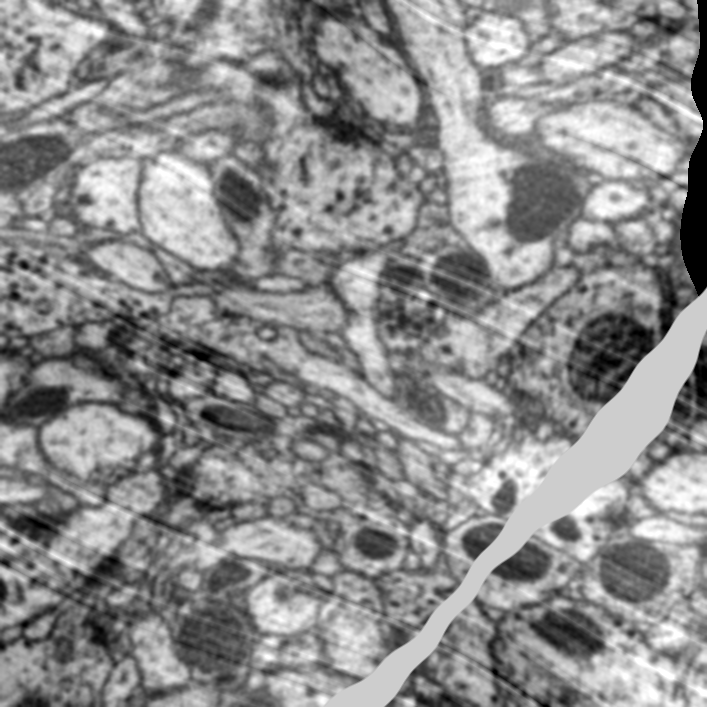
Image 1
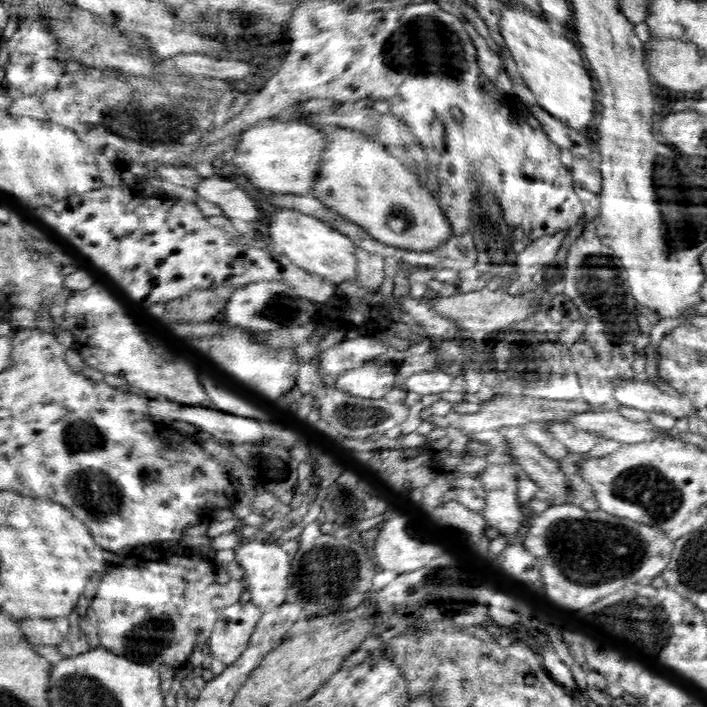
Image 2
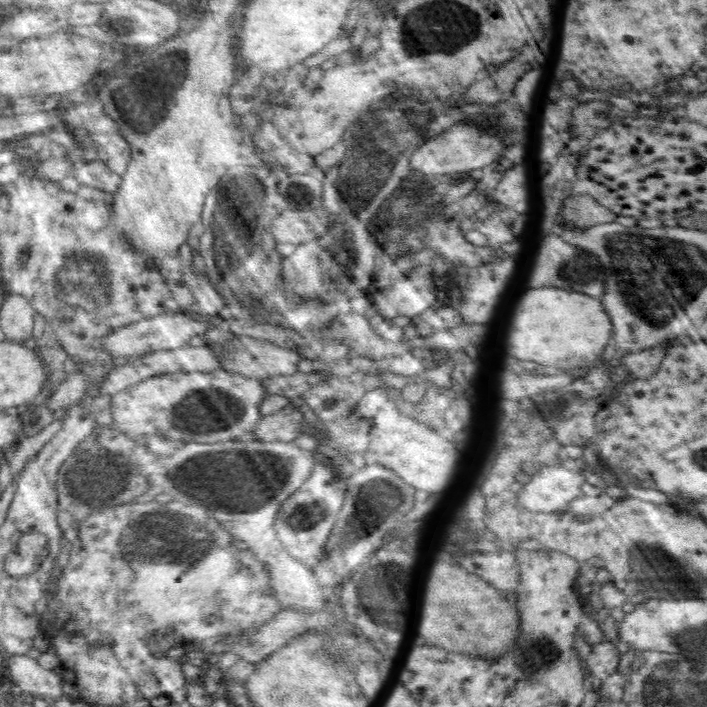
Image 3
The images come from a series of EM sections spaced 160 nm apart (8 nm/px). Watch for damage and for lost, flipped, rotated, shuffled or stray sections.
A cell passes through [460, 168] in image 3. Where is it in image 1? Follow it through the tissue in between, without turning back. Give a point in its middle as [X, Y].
[177, 209]

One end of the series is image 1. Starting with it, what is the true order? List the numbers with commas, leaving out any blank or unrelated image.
1, 2, 3

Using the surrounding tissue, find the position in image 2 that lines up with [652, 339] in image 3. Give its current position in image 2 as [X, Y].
[167, 374]

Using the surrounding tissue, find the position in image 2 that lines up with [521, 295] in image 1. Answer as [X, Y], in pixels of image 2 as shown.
[656, 302]

